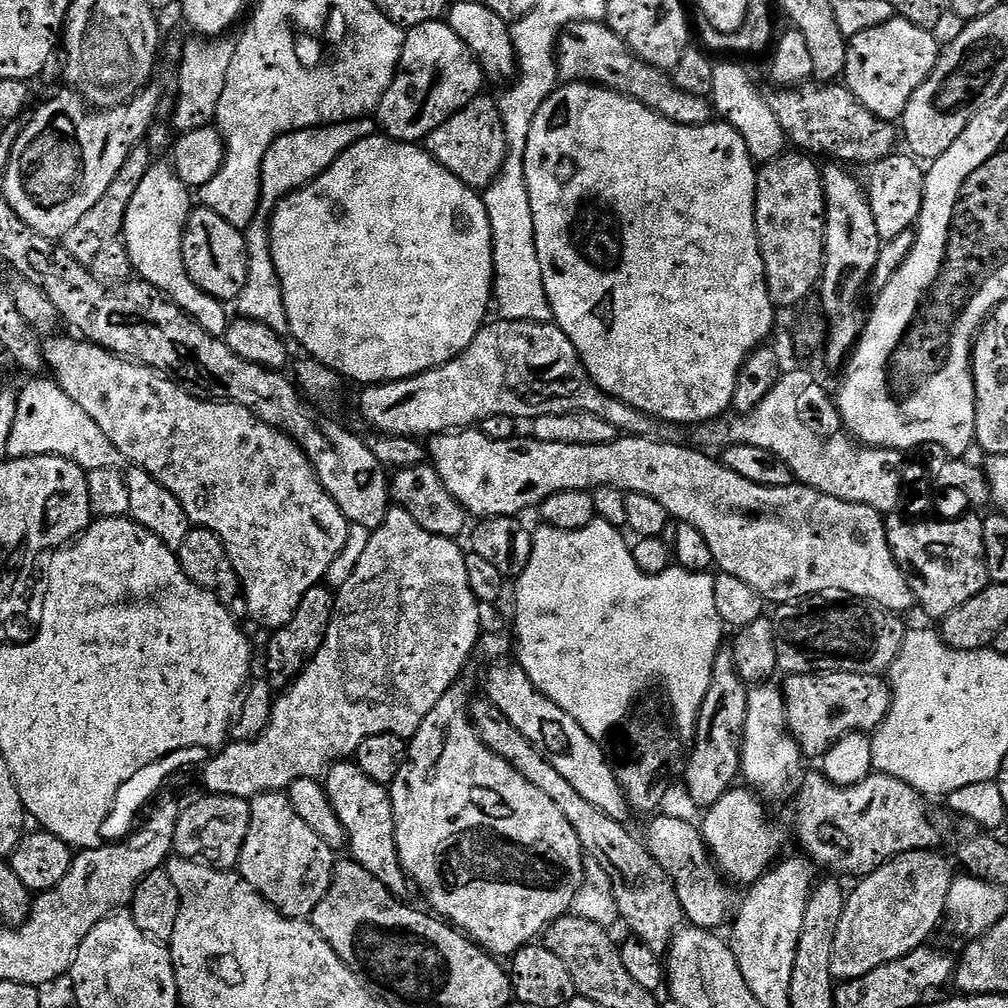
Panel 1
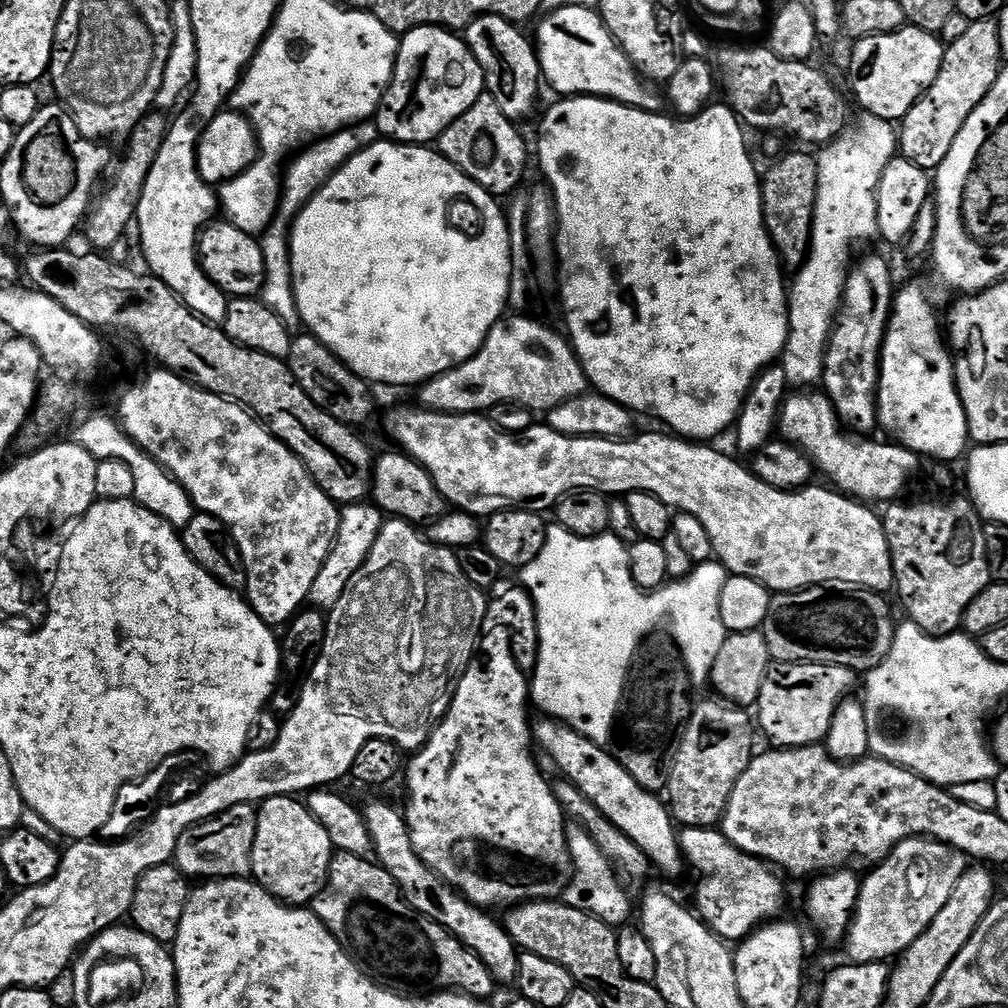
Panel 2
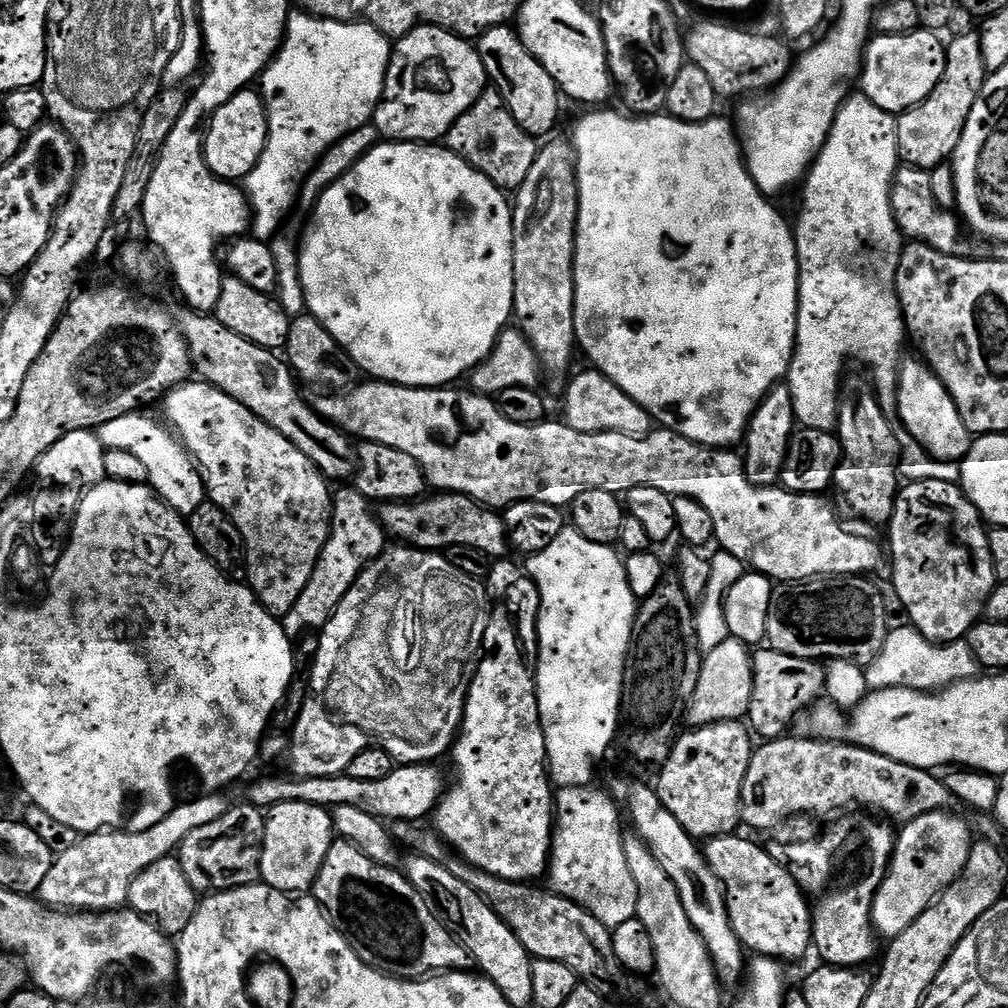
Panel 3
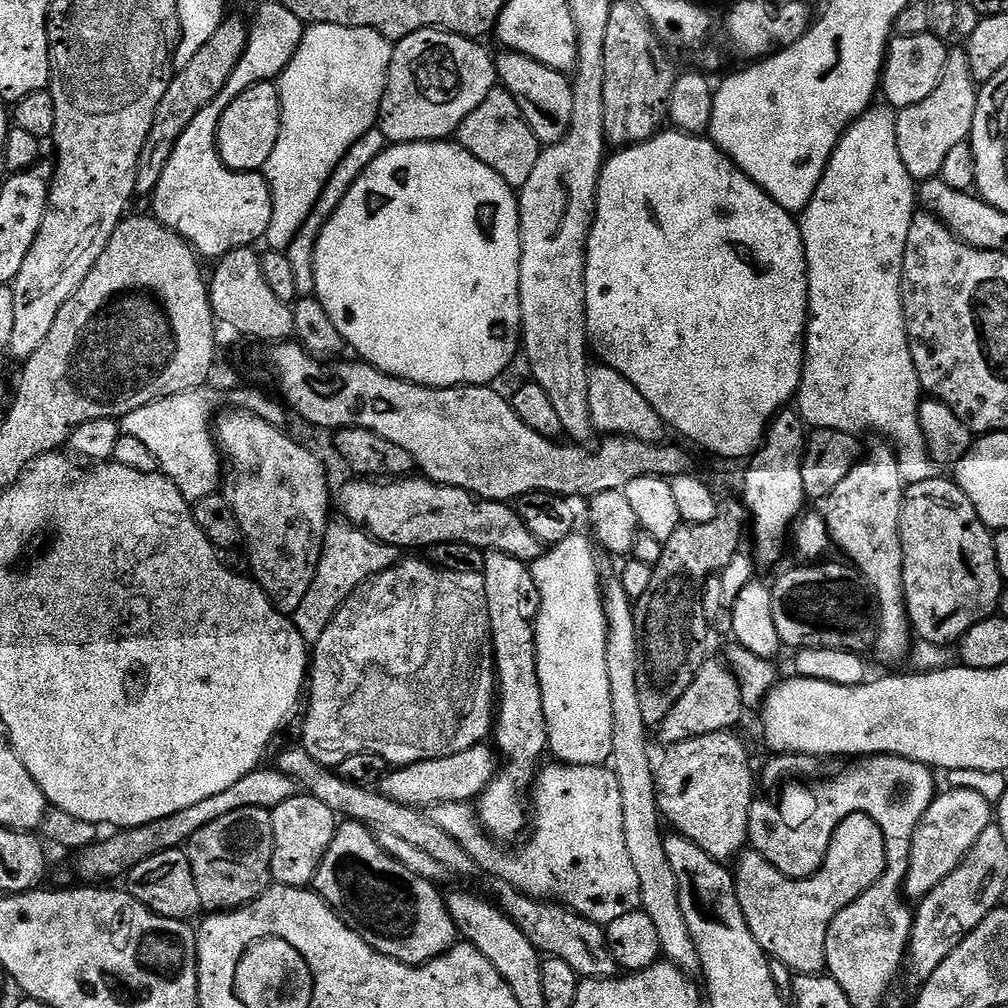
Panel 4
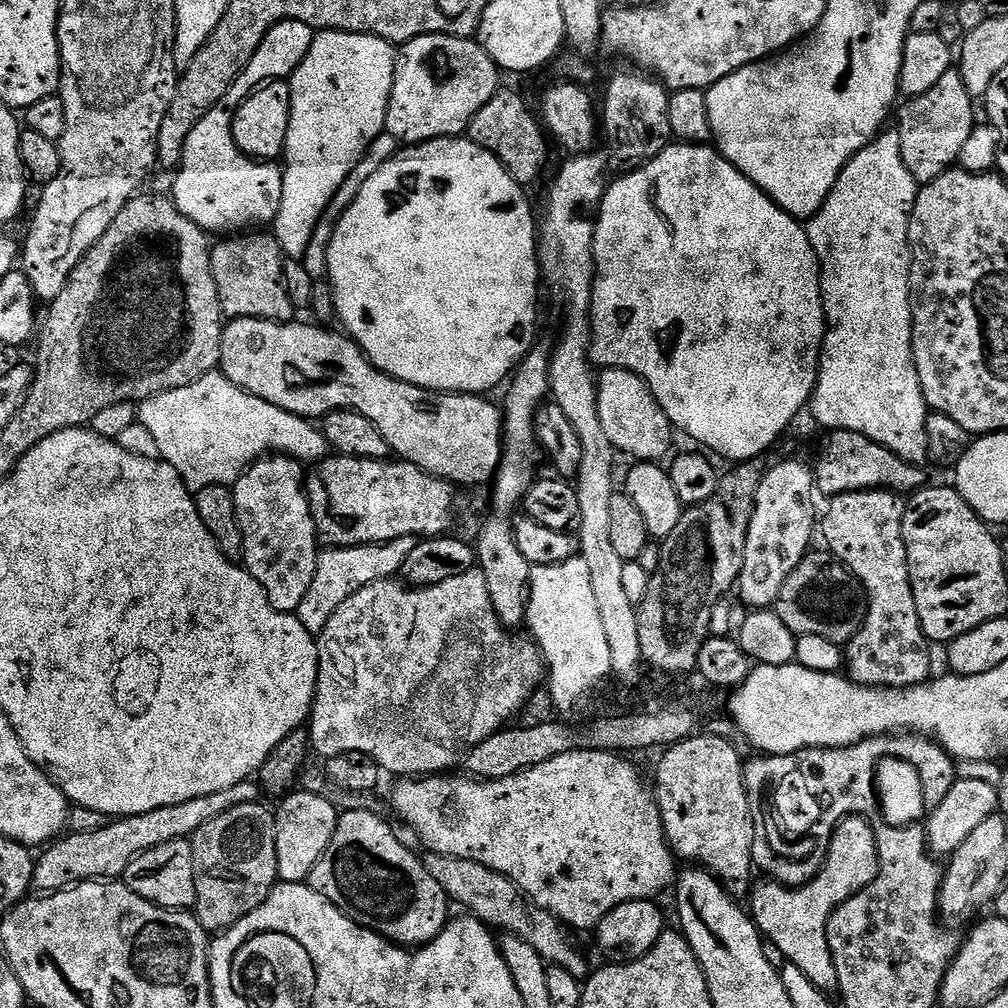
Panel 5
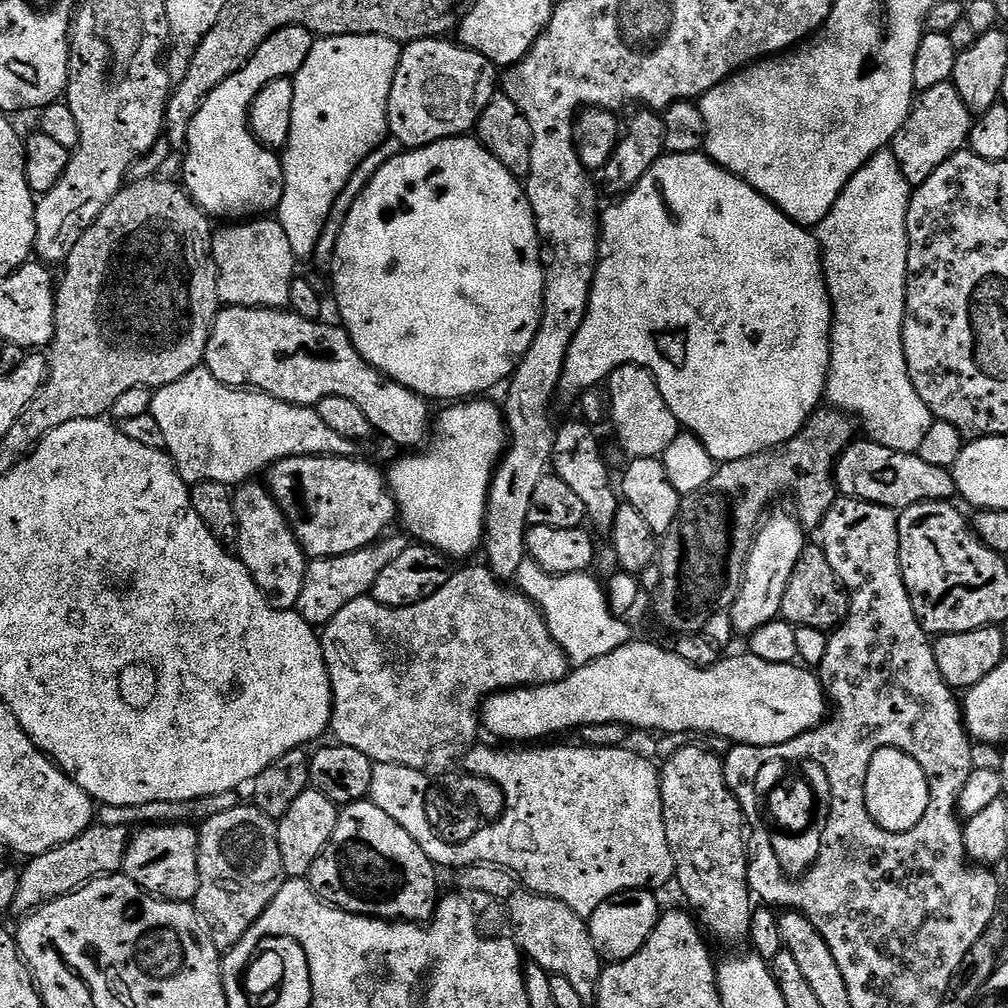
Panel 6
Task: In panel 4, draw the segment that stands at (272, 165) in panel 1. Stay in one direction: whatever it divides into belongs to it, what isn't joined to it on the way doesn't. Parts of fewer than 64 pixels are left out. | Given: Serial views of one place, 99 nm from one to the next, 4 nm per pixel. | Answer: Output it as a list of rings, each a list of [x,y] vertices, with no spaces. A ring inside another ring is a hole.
[[[379,127],[371,128],[344,155],[342,162],[338,162],[338,166],[334,170],[332,177],[326,182],[318,202],[314,202],[314,210],[310,214],[310,218],[306,218],[306,222],[302,222],[302,230],[298,230],[294,242],[288,247],[286,253],[288,265],[292,267],[292,280],[295,282],[297,293],[300,296],[311,296],[316,290],[314,286],[314,250],[316,249],[318,238],[322,234],[322,226],[326,226],[326,222],[332,217],[334,210],[338,210],[342,198],[346,198],[350,186],[354,186],[354,182],[358,182],[358,178],[364,173],[366,166],[370,166],[370,162],[374,162],[374,158],[378,158],[378,154],[382,154],[384,149],[389,147],[389,144],[390,141],[380,133]]]

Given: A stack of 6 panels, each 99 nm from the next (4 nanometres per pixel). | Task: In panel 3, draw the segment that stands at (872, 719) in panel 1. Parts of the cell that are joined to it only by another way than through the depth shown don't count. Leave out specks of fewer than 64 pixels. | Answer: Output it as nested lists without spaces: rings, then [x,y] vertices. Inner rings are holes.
[[[764,646],[752,652],[752,669],[756,681],[752,695],[754,715],[751,717],[751,727],[761,741],[780,739],[791,729],[788,727],[795,722],[799,712],[800,715],[807,713],[825,695],[825,665],[815,660],[794,658],[794,654],[782,654],[770,646]]]

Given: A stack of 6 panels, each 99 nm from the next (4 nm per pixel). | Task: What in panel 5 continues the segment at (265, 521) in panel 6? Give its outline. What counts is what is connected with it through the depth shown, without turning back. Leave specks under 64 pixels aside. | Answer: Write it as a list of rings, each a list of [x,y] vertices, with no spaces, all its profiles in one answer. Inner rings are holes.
[[[269,454],[251,464],[231,485],[244,539],[243,567],[262,586],[268,604],[279,612],[296,614],[314,579],[318,555],[316,523],[306,491],[301,461]]]

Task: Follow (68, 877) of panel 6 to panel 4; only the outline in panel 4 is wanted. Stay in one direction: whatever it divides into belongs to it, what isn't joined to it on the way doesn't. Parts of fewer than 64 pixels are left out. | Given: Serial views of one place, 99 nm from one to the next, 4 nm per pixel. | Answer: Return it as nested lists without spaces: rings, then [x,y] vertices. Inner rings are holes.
[[[261,766],[254,769],[246,778],[239,782],[234,782],[227,790],[222,790],[222,794],[214,794],[210,798],[205,798],[202,802],[197,802],[186,810],[182,810],[173,816],[162,818],[158,822],[143,824],[140,828],[129,828],[127,830],[116,830],[105,838],[97,839],[87,848],[81,848],[75,853],[76,872],[84,882],[116,882],[125,874],[131,872],[132,867],[140,864],[146,858],[150,858],[159,852],[165,852],[171,848],[178,848],[187,845],[188,839],[202,826],[210,826],[210,822],[218,822],[218,818],[223,818],[226,814],[234,814],[234,810],[246,810],[247,808],[273,809],[282,806],[290,798],[298,795],[296,784],[286,774],[282,774],[274,766]]]

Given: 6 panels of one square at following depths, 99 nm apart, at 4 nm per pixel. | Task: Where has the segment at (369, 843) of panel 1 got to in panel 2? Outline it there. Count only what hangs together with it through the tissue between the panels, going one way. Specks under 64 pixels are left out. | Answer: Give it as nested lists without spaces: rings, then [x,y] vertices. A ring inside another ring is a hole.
[[[372,800],[368,805],[363,805],[362,811],[366,826],[370,830],[375,859],[381,868],[392,875],[394,882],[398,882],[401,894],[408,899],[408,905],[426,918],[441,924],[447,932],[458,937],[471,952],[478,954],[478,958],[482,958],[482,962],[490,970],[492,979],[497,985],[515,985],[520,952],[516,943],[508,937],[507,927],[492,917],[495,915],[470,903],[455,888],[451,888],[441,876],[434,874],[430,866],[420,861],[410,842],[408,822],[399,807],[396,809],[394,805],[387,804],[384,800]]]

